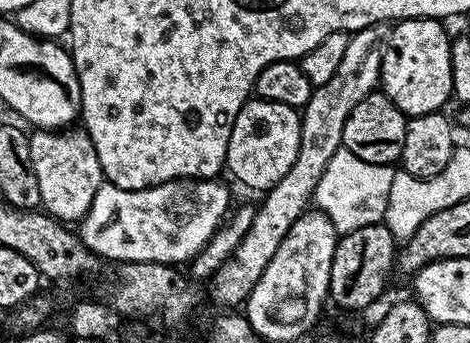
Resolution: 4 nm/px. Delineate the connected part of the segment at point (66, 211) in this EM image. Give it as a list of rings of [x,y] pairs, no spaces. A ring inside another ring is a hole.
[[[67,127],[61,131],[39,129],[31,132],[29,139],[32,171],[36,171],[36,183],[40,183],[41,208],[63,223],[81,222],[83,215],[92,207],[95,191],[104,184],[100,159],[96,159],[92,139],[78,127]]]

